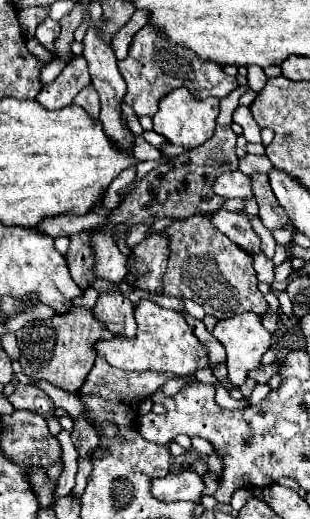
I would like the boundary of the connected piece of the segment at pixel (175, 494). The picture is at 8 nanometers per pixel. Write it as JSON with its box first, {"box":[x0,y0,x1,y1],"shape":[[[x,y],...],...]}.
{"box":[151,471,205,501],"shape":[[[181,471],[181,473],[167,473],[161,479],[151,481],[151,495],[159,501],[201,501],[205,483],[203,479],[193,471]]]}

